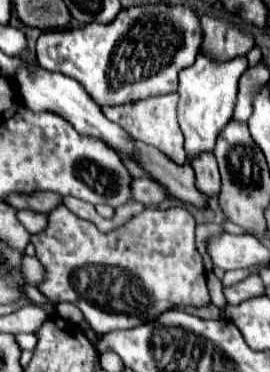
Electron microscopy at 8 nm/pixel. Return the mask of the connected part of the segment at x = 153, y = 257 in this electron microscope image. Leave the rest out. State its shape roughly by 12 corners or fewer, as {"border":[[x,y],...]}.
{"border":[[60,204],[38,290],[98,334],[206,306],[196,222],[146,208],[102,234]]}

